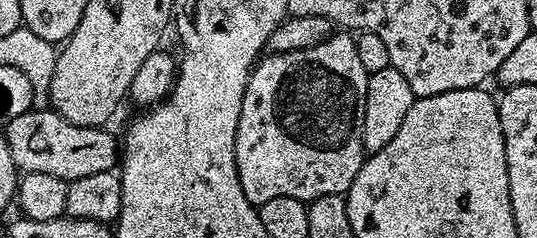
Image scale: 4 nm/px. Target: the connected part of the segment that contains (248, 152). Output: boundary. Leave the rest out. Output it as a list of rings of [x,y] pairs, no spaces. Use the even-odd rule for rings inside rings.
[[[329,37],[312,48],[280,54],[265,54],[257,62],[246,85],[246,93],[242,97],[242,113],[238,117],[238,133],[236,134],[236,164],[238,165],[238,181],[242,185],[242,193],[246,193],[246,201],[257,205],[266,201],[274,201],[274,197],[294,197],[311,201],[323,195],[344,195],[350,185],[354,185],[354,177],[358,177],[358,169],[362,169],[366,152],[363,145],[362,121],[366,105],[366,85],[368,71],[362,69],[362,61],[356,55],[356,40],[336,39]]]

